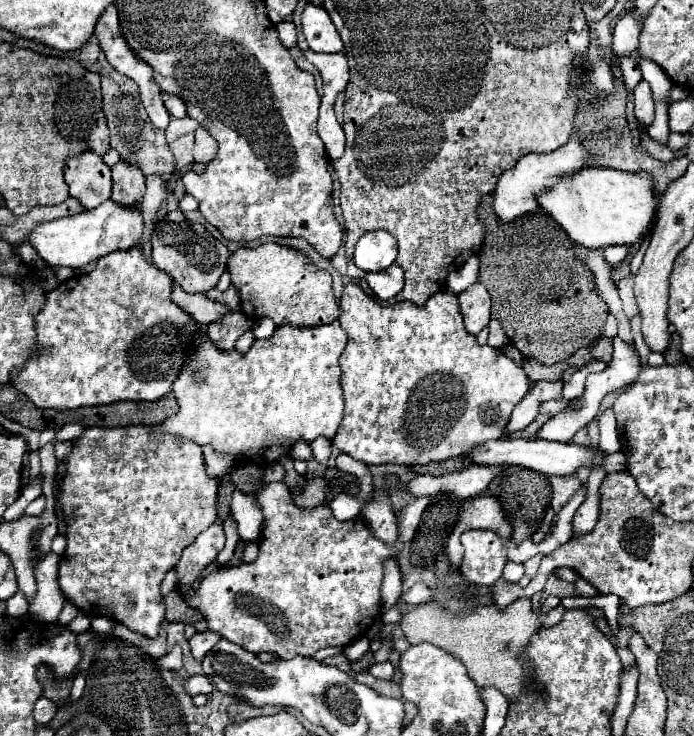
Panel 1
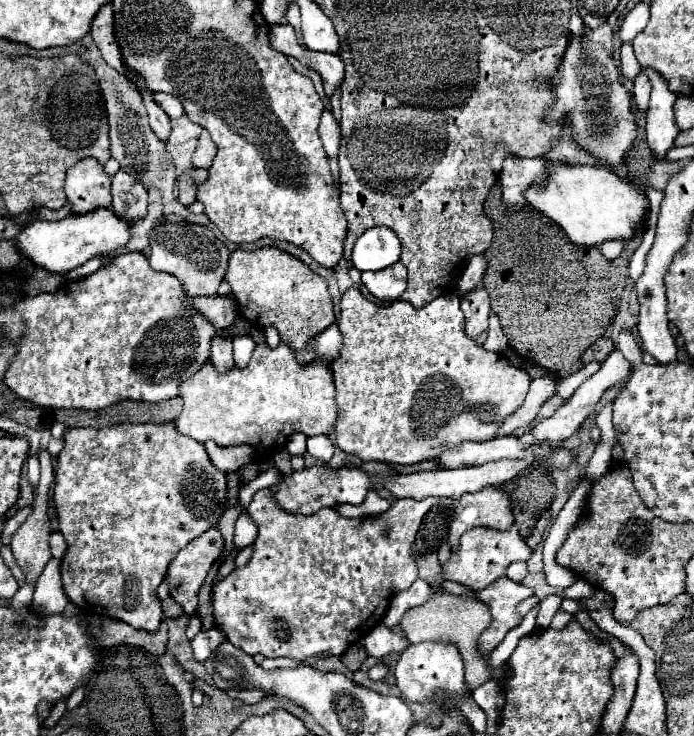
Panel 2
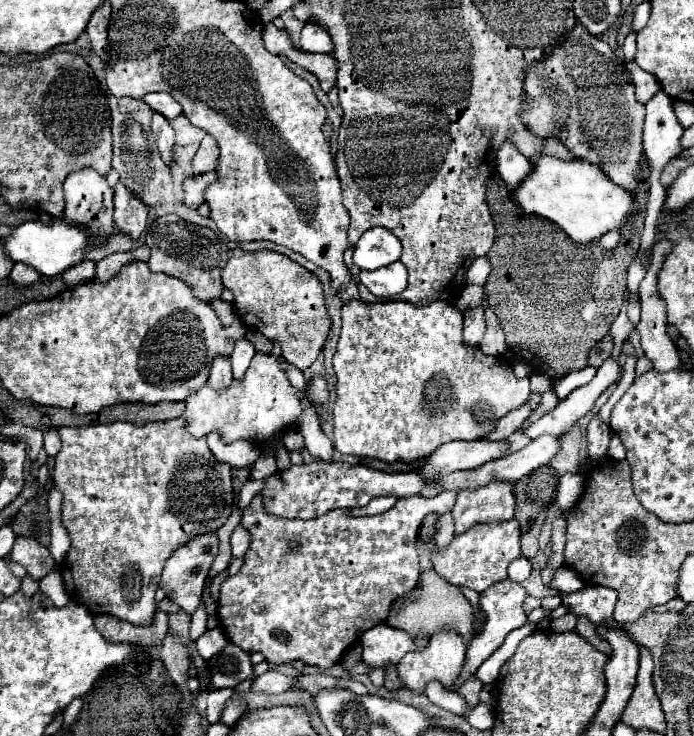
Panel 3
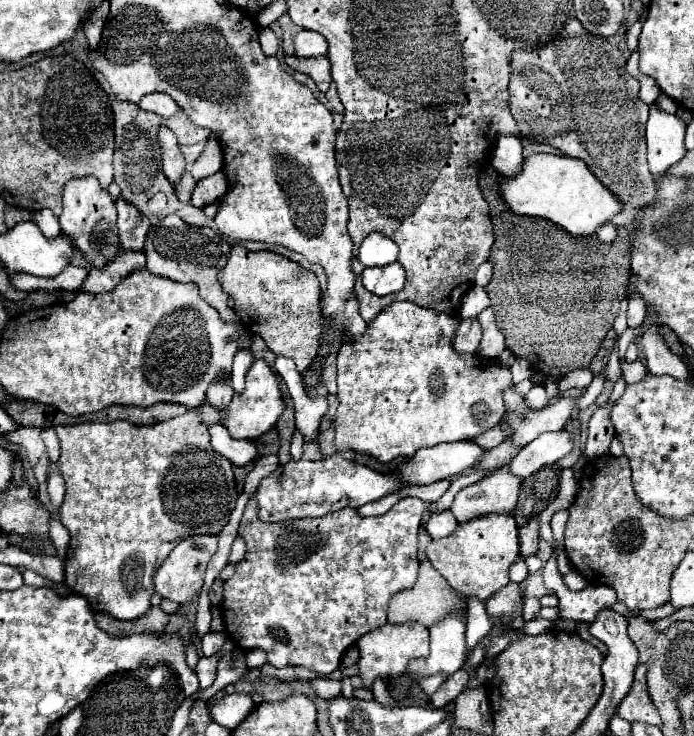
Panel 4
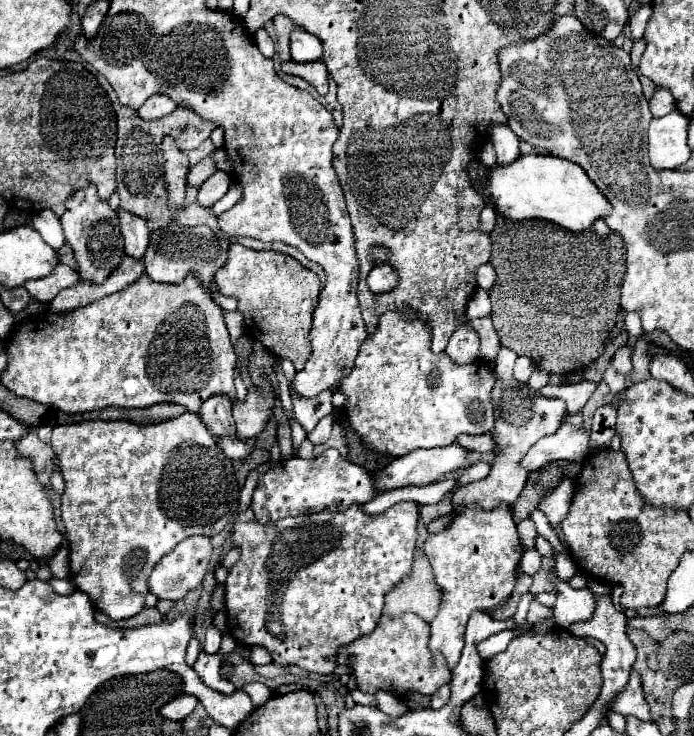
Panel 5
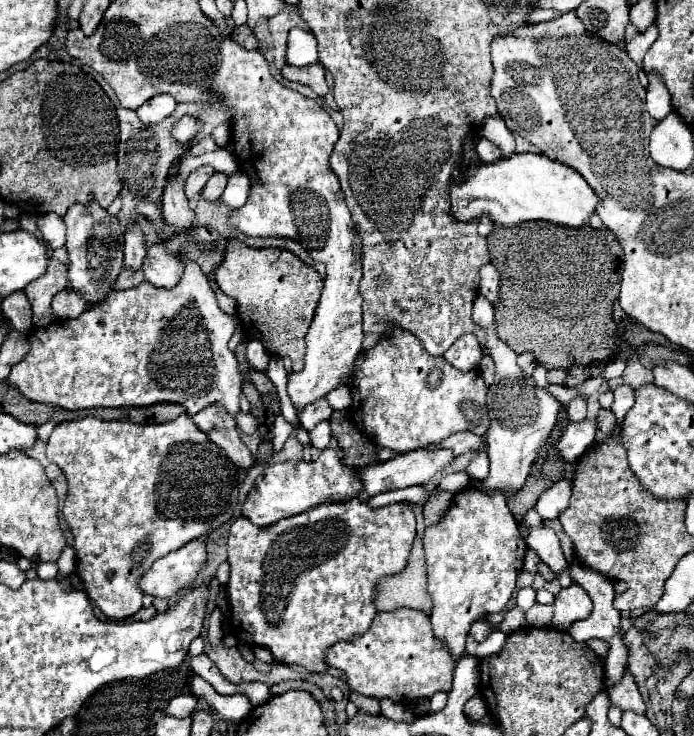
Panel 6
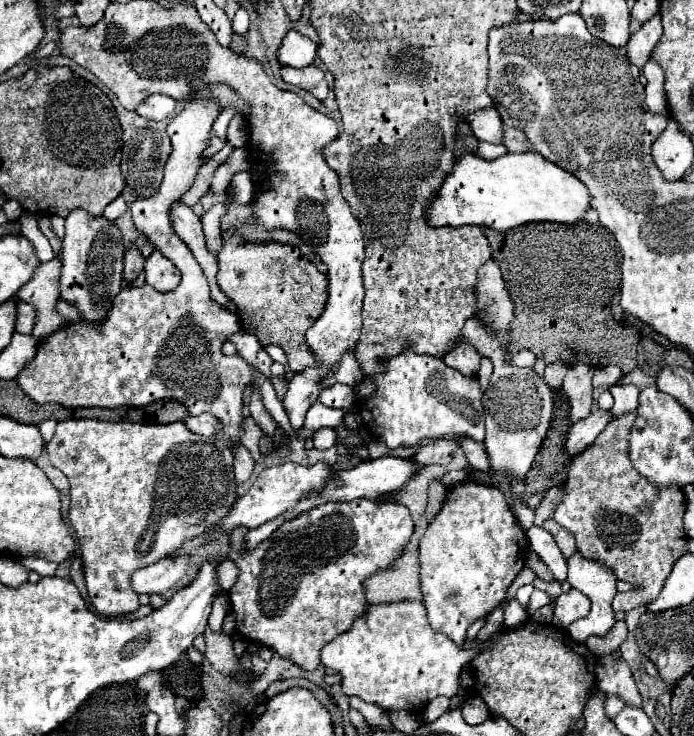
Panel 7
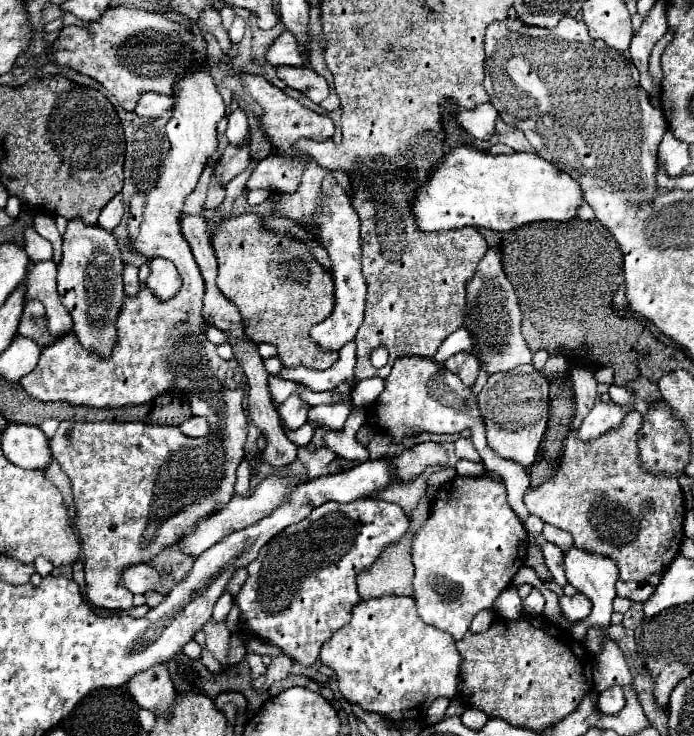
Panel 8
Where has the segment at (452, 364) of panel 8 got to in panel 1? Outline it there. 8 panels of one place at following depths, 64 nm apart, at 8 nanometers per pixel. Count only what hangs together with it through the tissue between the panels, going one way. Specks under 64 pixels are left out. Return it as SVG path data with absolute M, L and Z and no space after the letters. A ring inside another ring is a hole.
M476 282L468 290L458 294L460 314L464 316L466 330L470 334L478 334L490 322L490 294L488 290Z

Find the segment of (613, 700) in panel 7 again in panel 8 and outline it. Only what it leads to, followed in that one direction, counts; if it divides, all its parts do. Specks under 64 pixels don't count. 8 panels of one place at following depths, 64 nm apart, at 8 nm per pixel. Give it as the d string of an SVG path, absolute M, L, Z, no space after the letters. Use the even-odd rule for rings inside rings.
M614 686L610 690L604 690L600 692L600 698L598 698L598 706L604 714L614 714L618 710L622 710L626 698L624 698L624 692L620 686Z

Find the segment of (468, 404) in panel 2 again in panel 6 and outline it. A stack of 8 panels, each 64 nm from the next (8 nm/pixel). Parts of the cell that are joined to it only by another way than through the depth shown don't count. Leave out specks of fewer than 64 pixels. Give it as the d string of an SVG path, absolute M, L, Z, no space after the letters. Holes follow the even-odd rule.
M392 326L388 336L382 336L378 344L370 350L362 350L356 358L356 370L352 380L348 382L352 404L348 408L354 424L374 440L380 448L390 448L396 454L430 448L446 440L448 436L468 430L478 436L484 436L490 428L490 416L486 408L486 392L488 386L480 374L480 370L462 372L450 366L442 356L426 354L424 346L418 342L414 334L402 330L400 326Z

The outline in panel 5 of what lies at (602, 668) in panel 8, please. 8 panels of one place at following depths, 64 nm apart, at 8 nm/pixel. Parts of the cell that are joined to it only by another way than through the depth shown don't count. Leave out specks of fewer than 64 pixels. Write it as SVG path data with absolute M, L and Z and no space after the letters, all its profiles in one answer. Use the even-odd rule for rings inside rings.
M632 670L630 674L630 682L624 688L624 692L620 692L616 696L616 700L612 702L612 710L622 714L622 716L634 716L638 720L650 720L650 708L648 702L642 694L642 680L638 678L638 672Z

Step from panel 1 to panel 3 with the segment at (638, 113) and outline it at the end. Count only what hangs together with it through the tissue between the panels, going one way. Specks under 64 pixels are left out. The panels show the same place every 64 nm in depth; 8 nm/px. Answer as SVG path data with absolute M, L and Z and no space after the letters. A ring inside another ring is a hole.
M630 62L630 64L628 64L628 70L630 70L632 82L634 82L634 86L636 86L636 98L638 98L638 102L646 104L646 102L654 96L654 92L660 88L660 86L658 86L658 80L656 80L652 74L642 72L636 62Z

